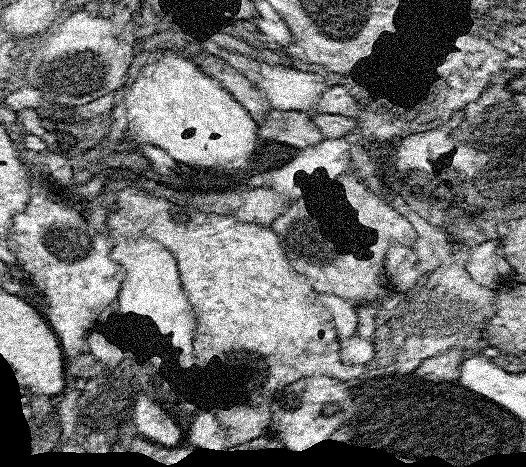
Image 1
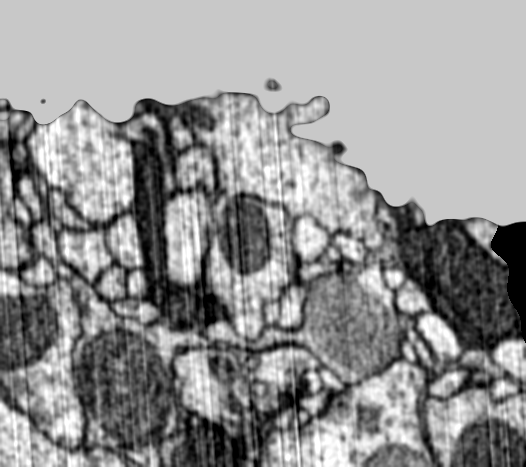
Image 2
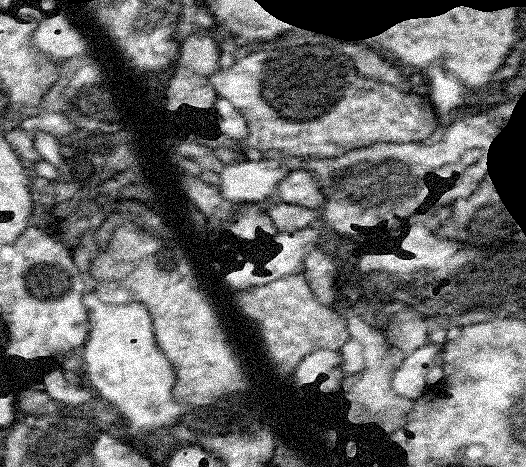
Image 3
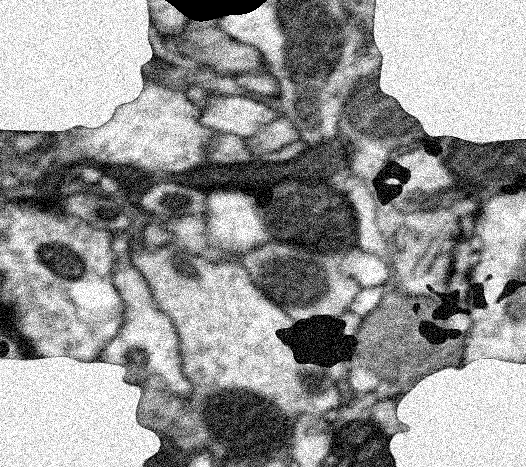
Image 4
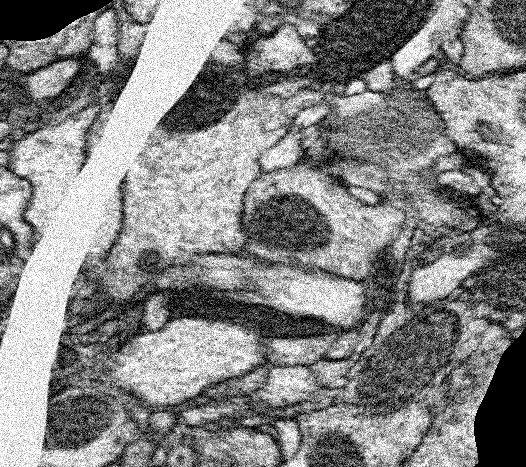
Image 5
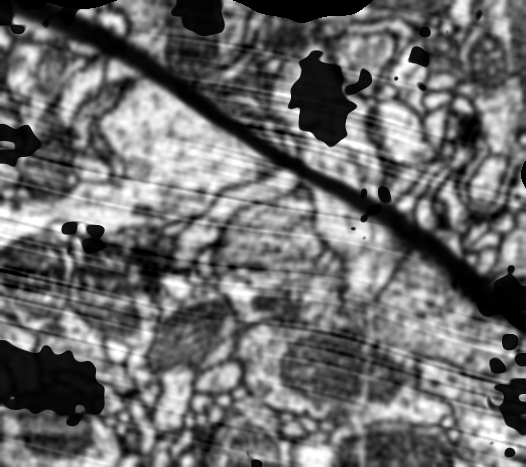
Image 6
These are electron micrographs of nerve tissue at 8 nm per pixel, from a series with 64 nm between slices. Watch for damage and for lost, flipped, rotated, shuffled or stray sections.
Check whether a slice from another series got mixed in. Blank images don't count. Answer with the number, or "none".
6

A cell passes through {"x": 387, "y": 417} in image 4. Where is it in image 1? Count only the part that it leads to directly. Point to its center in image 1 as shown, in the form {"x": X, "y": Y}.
{"x": 441, "y": 368}

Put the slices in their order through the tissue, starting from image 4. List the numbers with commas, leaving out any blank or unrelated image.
4, 2, 5, 1, 3

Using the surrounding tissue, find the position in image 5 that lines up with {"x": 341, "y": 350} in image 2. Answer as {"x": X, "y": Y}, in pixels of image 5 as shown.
{"x": 414, "y": 144}

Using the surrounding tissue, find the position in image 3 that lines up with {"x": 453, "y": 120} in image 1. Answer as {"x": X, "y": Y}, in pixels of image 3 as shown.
{"x": 436, "y": 216}

